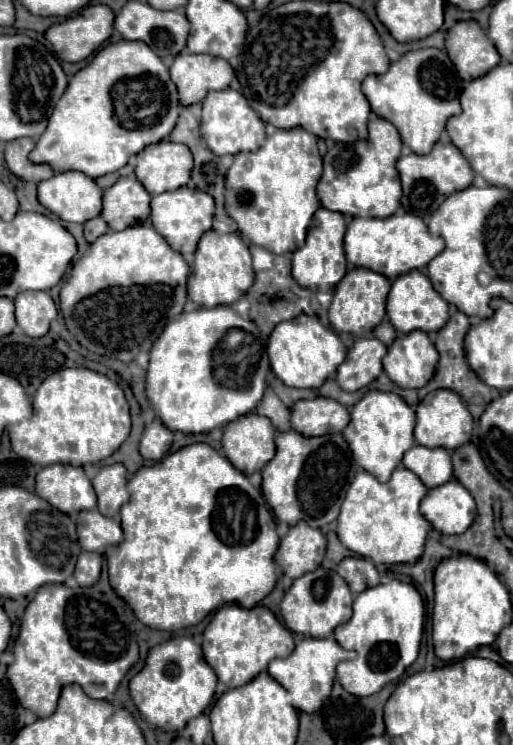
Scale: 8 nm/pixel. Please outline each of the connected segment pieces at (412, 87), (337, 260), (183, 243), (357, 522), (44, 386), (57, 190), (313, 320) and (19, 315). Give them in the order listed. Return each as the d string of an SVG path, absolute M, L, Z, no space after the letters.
M421 48L405 52L397 62L389 66L385 74L367 76L363 80L363 94L367 96L371 110L389 120L401 134L405 146L415 154L431 152L439 134L445 130L445 122L461 112L459 106L461 78L447 52L439 48Z
M319 208L313 218L317 224L309 228L305 246L293 252L293 278L303 288L331 292L347 272L347 260L345 260L345 252L343 252L345 222L339 212L331 212L327 208Z
M181 186L173 192L163 192L163 194L151 198L151 220L153 220L155 230L167 240L167 244L173 250L177 250L181 254L195 252L201 234L211 230L213 212L215 212L213 198L207 192L201 192L201 190L189 188L189 186Z
M399 466L387 484L381 484L373 474L359 470L347 496L341 504L337 518L339 540L355 554L371 558L375 564L413 564L421 558L431 524L421 516L419 504L425 498L427 488L417 480L413 472Z
M65 368L47 376L33 396L33 416L9 426L13 452L31 464L97 464L129 436L129 404L117 382L87 368Z
M61 172L37 186L39 202L65 222L87 222L101 214L103 190L83 172Z
M301 314L293 320L287 320L275 326L275 330L269 336L267 354L271 360L271 370L287 386L317 388L317 384L323 384L329 378L329 374L337 370L341 360L345 360L347 352L335 330L331 330L329 326L323 326L317 316Z
M21 292L15 298L15 318L27 336L39 338L49 332L49 322L57 318L57 308L49 292Z

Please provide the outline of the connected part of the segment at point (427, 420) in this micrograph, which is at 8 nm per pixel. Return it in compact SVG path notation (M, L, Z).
M435 390L429 392L417 406L417 424L415 424L415 440L427 448L447 448L455 450L469 442L473 430L473 418L465 406L465 402L451 390Z

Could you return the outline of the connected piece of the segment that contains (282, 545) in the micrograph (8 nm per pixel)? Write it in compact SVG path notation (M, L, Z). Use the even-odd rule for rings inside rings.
M301 520L301 524L289 528L289 532L281 538L273 558L281 566L283 574L295 580L321 566L325 558L325 546L327 540L323 532Z

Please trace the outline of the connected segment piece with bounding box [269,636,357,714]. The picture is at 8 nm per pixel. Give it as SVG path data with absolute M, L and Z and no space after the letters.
M333 636L329 638L305 638L303 642L299 642L295 646L295 650L281 660L273 660L269 664L269 674L291 694L293 698L293 708L297 712L305 712L305 714L313 714L319 712L325 702L331 696L333 690L333 682L335 682L335 668L339 662L343 660L351 660L357 654L353 650L345 650L337 644L337 640Z

